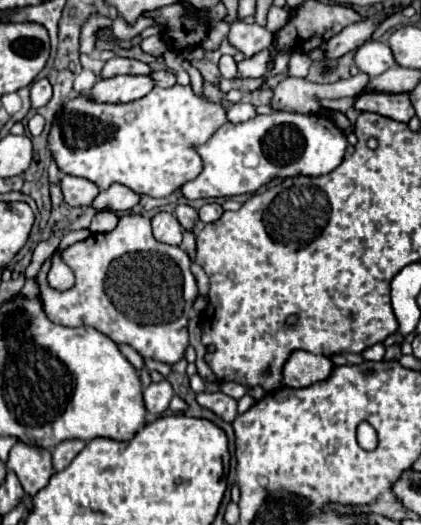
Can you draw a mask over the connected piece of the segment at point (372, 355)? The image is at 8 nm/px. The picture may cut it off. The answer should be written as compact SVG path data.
M383 343L375 344L372 347L365 349L361 355L364 355L366 361L375 361L378 362L384 358L385 355L385 346Z

